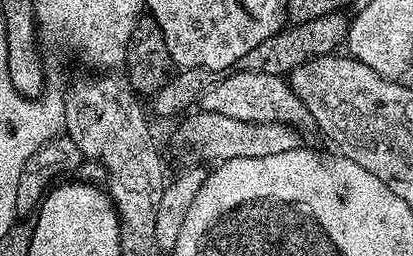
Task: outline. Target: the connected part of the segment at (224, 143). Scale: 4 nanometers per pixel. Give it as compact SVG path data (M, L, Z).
M204 110L186 115L181 122L177 128L178 142L187 151L194 152L199 159L213 160L212 162L231 158L265 158L267 154L283 154L287 150L302 147L303 144L303 140L297 137L300 136L298 129L287 124L239 122L239 118L227 118L227 114L215 114Z

